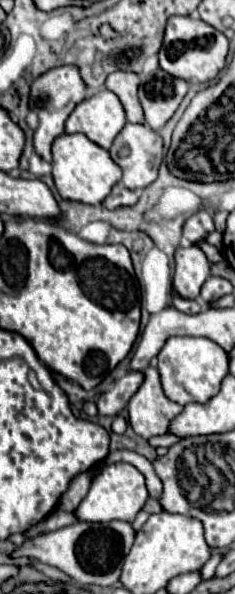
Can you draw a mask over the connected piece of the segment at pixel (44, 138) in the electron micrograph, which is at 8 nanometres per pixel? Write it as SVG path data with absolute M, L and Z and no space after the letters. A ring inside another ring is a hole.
M59 66L59 68L51 68L49 72L41 74L33 84L31 84L31 98L29 98L29 106L31 110L37 112L39 116L39 128L35 130L35 138L33 138L33 146L35 152L43 158L43 160L51 160L51 142L61 136L65 132L65 120L69 118L69 114L73 112L73 108L85 100L87 96L87 88L79 76L79 70L75 66Z

